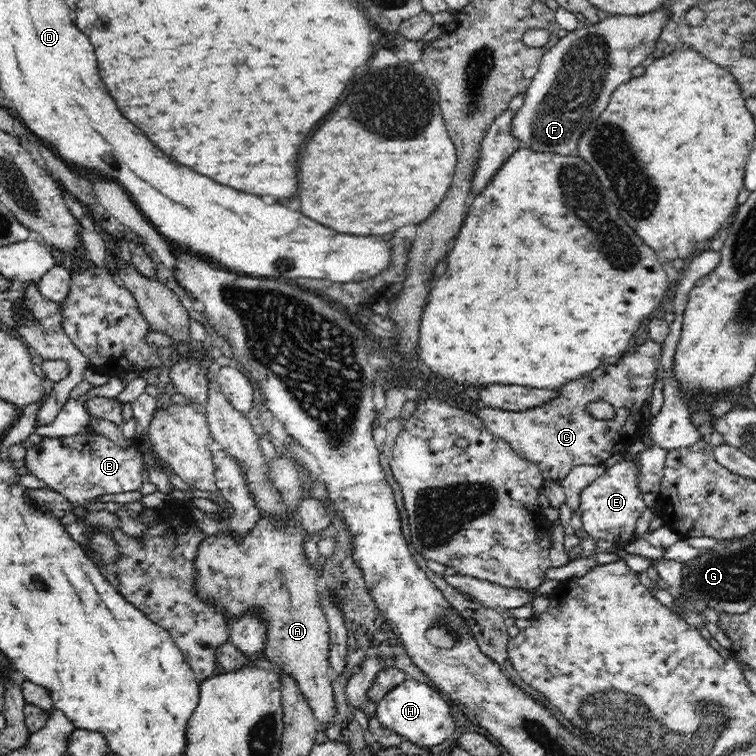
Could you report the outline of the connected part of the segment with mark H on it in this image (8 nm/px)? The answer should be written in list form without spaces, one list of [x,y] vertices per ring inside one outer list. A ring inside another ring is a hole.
[[[406,678],[403,683],[393,687],[393,689],[377,703],[376,716],[384,726],[398,733],[404,740],[408,739],[410,742],[422,746],[430,747],[444,742],[455,729],[455,720],[450,713],[448,703],[446,703],[446,700],[438,693],[437,689],[433,689],[426,683],[410,678]]]

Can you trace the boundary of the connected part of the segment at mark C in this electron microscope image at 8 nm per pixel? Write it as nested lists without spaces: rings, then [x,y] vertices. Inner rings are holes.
[[[647,340],[637,351],[623,354],[615,364],[606,363],[592,370],[587,376],[579,378],[557,389],[558,398],[528,410],[508,411],[488,406],[478,410],[477,415],[483,420],[487,429],[497,437],[503,438],[510,448],[522,458],[533,462],[542,473],[545,480],[562,479],[575,466],[602,465],[610,456],[628,451],[631,444],[640,437],[641,428],[647,420],[642,411],[644,400],[649,400],[656,384],[656,372],[661,366],[662,345],[659,342]],[[604,400],[612,404],[616,415],[612,419],[596,419],[586,410],[589,402]]]

